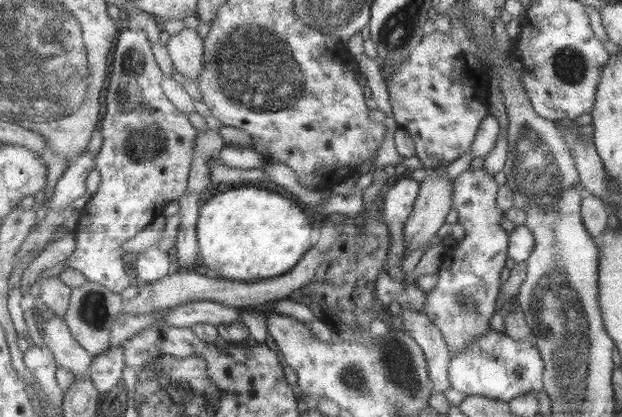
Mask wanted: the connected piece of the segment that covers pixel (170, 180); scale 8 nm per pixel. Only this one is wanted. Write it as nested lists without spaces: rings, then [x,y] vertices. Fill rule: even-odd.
[[[136,27],[125,28],[116,42],[107,90],[106,114],[102,120],[103,145],[96,159],[96,173],[101,175],[101,181],[73,225],[75,250],[61,262],[79,270],[87,280],[102,284],[119,295],[127,290],[128,285],[131,286],[127,263],[123,260],[126,254],[124,245],[147,225],[155,222],[157,217],[163,216],[163,210],[169,202],[177,201],[184,195],[188,190],[196,157],[199,131],[189,122],[188,115],[171,102],[163,88],[163,79],[164,72],[158,65],[147,32]]]

